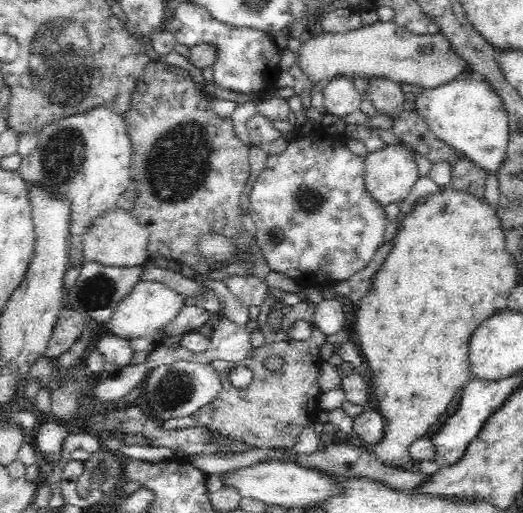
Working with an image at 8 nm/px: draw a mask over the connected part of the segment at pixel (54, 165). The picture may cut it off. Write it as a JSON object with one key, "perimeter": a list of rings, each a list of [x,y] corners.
{"perimeter":[[[94,107],[90,111],[77,113],[45,125],[38,132],[38,145],[32,155],[24,158],[16,170],[28,187],[40,186],[50,196],[68,201],[70,204],[70,235],[68,245],[68,269],[84,261],[82,249],[83,233],[92,222],[108,211],[118,207],[118,198],[132,186],[132,146],[124,115],[106,107]]]}

